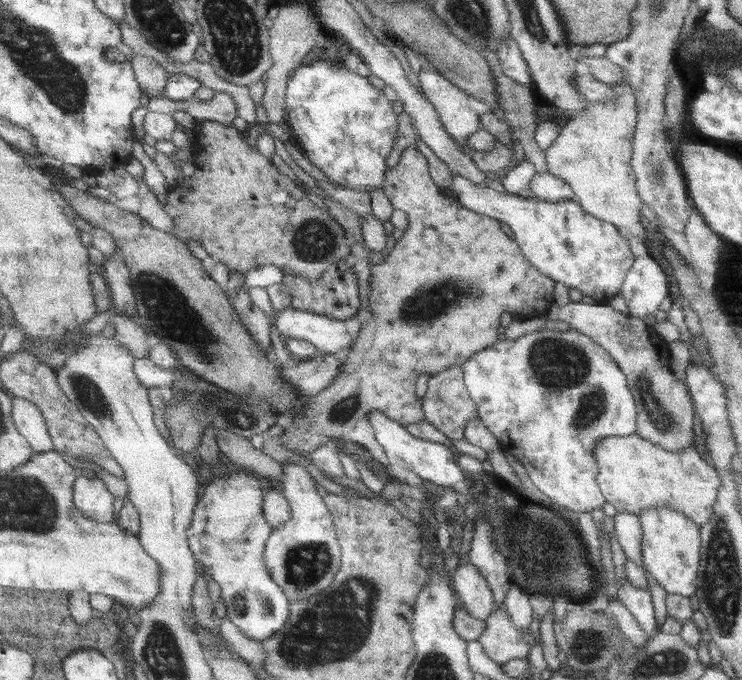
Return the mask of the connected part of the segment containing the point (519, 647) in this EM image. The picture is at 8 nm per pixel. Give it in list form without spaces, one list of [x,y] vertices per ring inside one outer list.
[[[505,604],[490,615],[486,632],[478,641],[489,658],[500,664],[510,662],[513,658],[527,658],[531,648],[510,618]]]

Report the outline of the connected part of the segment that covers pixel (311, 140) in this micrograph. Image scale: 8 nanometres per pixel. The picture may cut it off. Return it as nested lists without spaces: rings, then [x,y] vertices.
[[[320,60],[312,65],[302,66],[296,70],[289,82],[287,92],[288,122],[294,129],[296,141],[303,153],[316,167],[342,187],[370,192],[372,188],[384,190],[390,155],[396,148],[400,132],[399,113],[396,103],[390,101],[383,90],[370,82],[371,78],[360,76],[347,65],[334,66],[330,60]]]

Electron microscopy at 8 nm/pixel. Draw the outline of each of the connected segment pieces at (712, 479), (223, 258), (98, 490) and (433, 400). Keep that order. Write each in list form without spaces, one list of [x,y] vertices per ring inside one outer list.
[[[608,436],[596,442],[593,452],[598,464],[597,484],[604,495],[605,502],[615,506],[617,512],[631,512],[639,514],[646,509],[668,507],[692,519],[699,527],[710,520],[713,515],[713,506],[718,496],[718,489],[722,486],[718,472],[712,464],[703,460],[694,447],[688,447],[680,453],[664,451],[660,446],[652,444],[636,436]]]
[[[207,120],[204,122],[202,121],[202,128],[201,137],[197,142],[202,144],[205,150],[198,150],[198,164],[202,162],[204,167],[197,167],[194,176],[186,178],[182,183],[176,186],[174,191],[168,193],[168,202],[165,206],[165,210],[174,218],[174,224],[176,224],[177,228],[177,232],[175,232],[176,235],[184,240],[197,240],[210,254],[210,262],[223,262],[230,270],[237,270],[244,275],[248,274],[250,270],[260,268],[262,264],[275,264],[282,268],[286,274],[300,275],[312,280],[318,280],[325,276],[326,272],[328,272],[333,264],[346,260],[346,258],[350,256],[350,252],[352,252],[352,242],[350,242],[347,236],[347,230],[342,224],[340,224],[336,218],[329,217],[329,214],[331,213],[330,210],[328,211],[324,208],[320,208],[316,202],[312,202],[310,196],[302,190],[302,187],[296,184],[290,176],[282,174],[272,159],[268,159],[264,156],[264,154],[258,150],[258,147],[252,147],[248,144],[242,130],[238,130],[233,124],[225,126],[220,122]]]
[[[80,475],[75,483],[75,498],[76,504],[91,519],[105,523],[117,522],[116,497],[102,480]]]
[[[464,362],[453,364],[450,368],[441,370],[441,372],[431,373],[429,391],[424,398],[424,410],[426,420],[434,424],[450,439],[467,440],[466,430],[468,430],[470,420],[482,417],[480,417],[480,409],[478,409],[478,404],[470,393],[465,379]]]

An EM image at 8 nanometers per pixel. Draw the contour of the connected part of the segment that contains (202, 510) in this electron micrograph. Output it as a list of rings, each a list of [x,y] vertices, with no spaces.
[[[250,471],[234,472],[217,478],[206,486],[198,503],[192,528],[189,529],[189,542],[205,571],[222,588],[221,600],[228,608],[228,616],[254,640],[265,641],[281,632],[293,616],[293,604],[285,588],[273,577],[266,560],[266,545],[274,535],[273,524],[265,515],[264,482]]]

